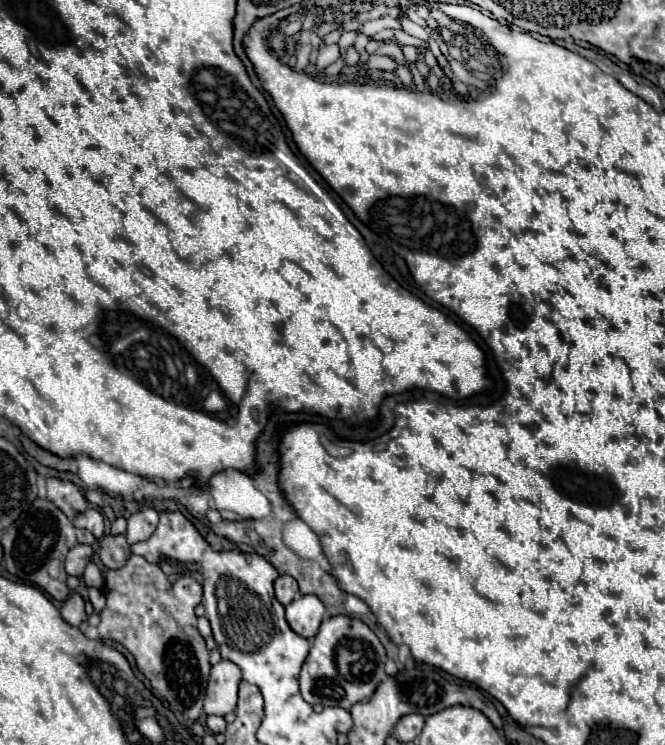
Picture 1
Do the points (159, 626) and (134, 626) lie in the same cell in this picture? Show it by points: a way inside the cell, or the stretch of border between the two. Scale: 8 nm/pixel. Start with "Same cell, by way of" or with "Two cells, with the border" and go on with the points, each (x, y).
Same cell, by way of (146, 634)

